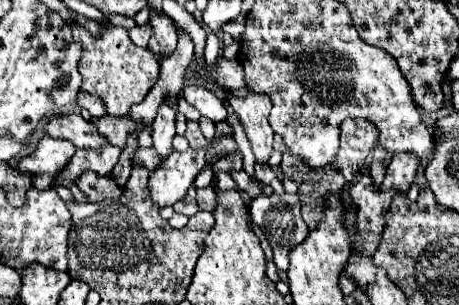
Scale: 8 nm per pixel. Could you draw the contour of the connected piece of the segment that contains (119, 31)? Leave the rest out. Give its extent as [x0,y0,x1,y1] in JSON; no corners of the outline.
[72,19,160,115]

